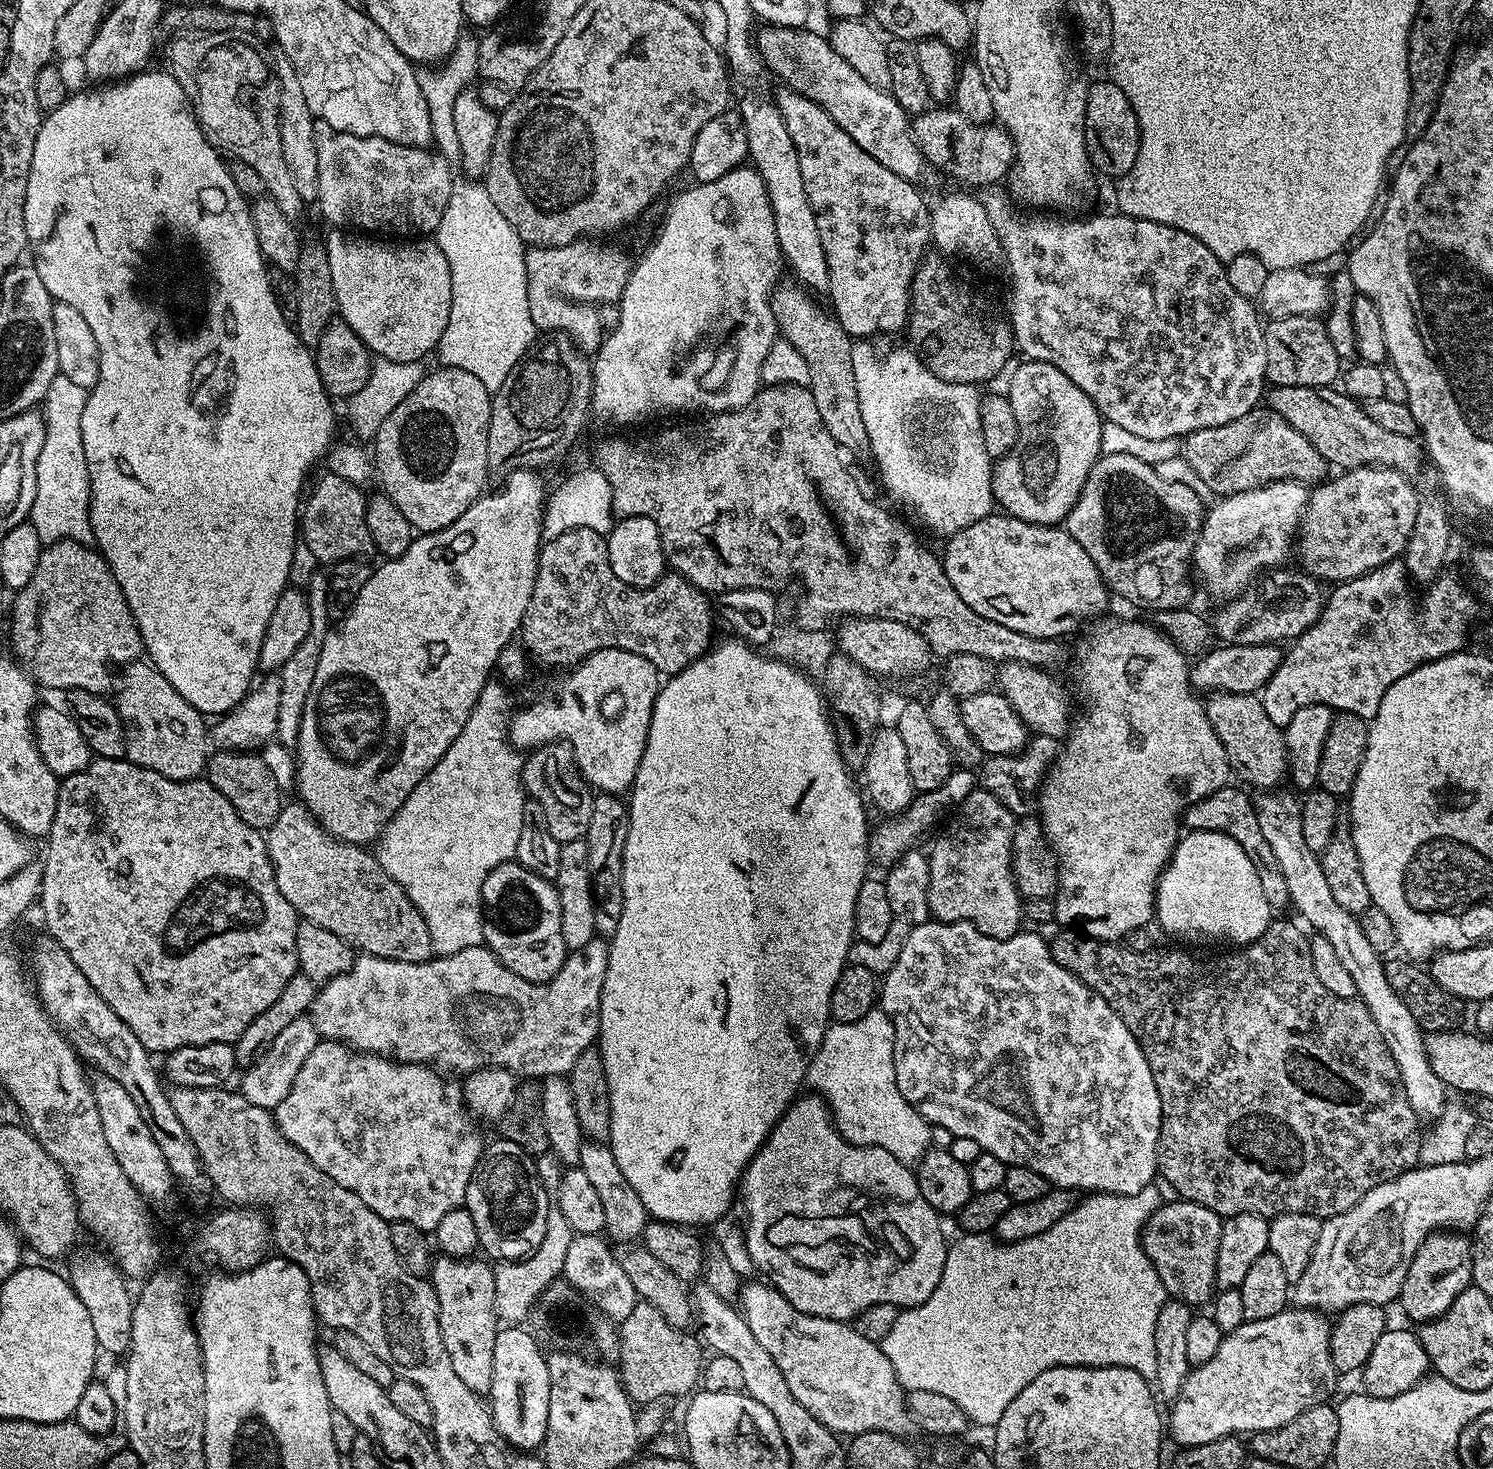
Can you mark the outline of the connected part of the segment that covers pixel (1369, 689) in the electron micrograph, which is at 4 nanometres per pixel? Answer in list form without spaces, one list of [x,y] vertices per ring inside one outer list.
[[[1397,558],[1386,562],[1382,566],[1378,566],[1374,570],[1370,570],[1366,574],[1362,574],[1353,580],[1345,580],[1337,583],[1336,588],[1327,597],[1323,611],[1320,612],[1320,619],[1314,626],[1310,626],[1305,632],[1297,636],[1291,641],[1290,647],[1284,652],[1284,661],[1278,666],[1278,670],[1274,670],[1274,674],[1270,678],[1270,682],[1266,682],[1266,686],[1262,690],[1262,699],[1266,706],[1266,714],[1270,717],[1270,722],[1274,722],[1280,729],[1286,727],[1290,722],[1290,718],[1294,718],[1294,714],[1298,714],[1298,710],[1302,710],[1302,706],[1314,706],[1315,704],[1325,704],[1330,706],[1336,712],[1353,712],[1363,718],[1363,720],[1371,722],[1374,714],[1378,714],[1378,706],[1382,702],[1382,694],[1386,694],[1386,690],[1390,690],[1390,686],[1394,682],[1398,682],[1398,678],[1406,678],[1406,674],[1410,674],[1410,670],[1414,670],[1418,666],[1428,664],[1432,660],[1437,660],[1443,656],[1452,656],[1456,652],[1461,651],[1465,647],[1464,644],[1468,640],[1468,627],[1472,624],[1472,619],[1476,616],[1477,597],[1464,589],[1464,584],[1456,576],[1446,576],[1440,574],[1435,580],[1427,585],[1428,597],[1424,600],[1424,608],[1420,608],[1416,612],[1416,608],[1412,605],[1412,600],[1408,597],[1408,584],[1410,585],[1410,577],[1405,571],[1405,561]]]

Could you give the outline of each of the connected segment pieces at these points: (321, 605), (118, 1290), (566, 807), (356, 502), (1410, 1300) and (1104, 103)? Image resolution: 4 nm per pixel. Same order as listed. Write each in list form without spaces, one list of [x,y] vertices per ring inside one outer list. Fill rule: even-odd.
[[[323,575],[312,576],[306,585],[306,595],[310,606],[310,634],[306,634],[306,642],[290,654],[290,658],[280,669],[280,685],[282,686],[282,698],[278,698],[278,726],[275,739],[281,740],[288,746],[295,745],[300,727],[302,726],[302,710],[306,706],[306,698],[310,698],[310,686],[314,686],[314,670],[318,670],[318,658],[322,654],[324,637],[330,631],[328,616],[330,617],[330,601],[328,599],[328,581]]]
[[[84,1256],[72,1264],[72,1276],[70,1283],[78,1298],[82,1298],[82,1306],[86,1306],[90,1313],[90,1323],[94,1325],[94,1338],[96,1347],[101,1353],[109,1352],[112,1356],[123,1357],[130,1346],[130,1328],[132,1326],[132,1306],[134,1303],[133,1293],[128,1293],[129,1281],[123,1272],[120,1271],[107,1257]]]
[[[567,742],[541,744],[529,751],[520,769],[520,780],[525,793],[541,808],[544,827],[560,845],[587,837],[594,792],[581,776],[576,756]]]
[[[324,474],[320,481],[311,488],[307,493],[306,499],[302,504],[302,511],[298,517],[298,536],[301,541],[304,541],[306,546],[310,546],[311,553],[314,558],[319,560],[319,563],[324,566],[337,564],[339,560],[354,560],[363,557],[363,552],[371,553],[372,535],[366,526],[366,503],[365,496],[360,492],[361,489],[357,485],[350,483],[346,478]]]
[[[1437,1230],[1425,1238],[1414,1262],[1410,1262],[1410,1270],[1406,1270],[1406,1278],[1402,1278],[1398,1305],[1415,1322],[1437,1320],[1450,1310],[1450,1302],[1471,1285],[1472,1241],[1467,1235],[1459,1236],[1456,1232],[1459,1231]]]
[[[1111,78],[1089,83],[1086,94],[1086,114],[1084,115],[1084,145],[1089,161],[1097,173],[1119,178],[1125,176],[1134,166],[1140,145],[1138,118],[1122,90]]]

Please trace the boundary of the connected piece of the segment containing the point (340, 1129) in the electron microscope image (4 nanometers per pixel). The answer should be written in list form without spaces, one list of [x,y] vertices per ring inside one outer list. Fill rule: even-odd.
[[[321,1039],[320,1043],[314,1046],[314,1050],[310,1050],[302,1070],[298,1070],[298,1078],[294,1078],[294,1086],[290,1086],[290,1094],[286,1094],[286,1098],[282,1098],[282,1102],[274,1109],[276,1125],[291,1144],[298,1146],[298,1150],[302,1150],[306,1158],[310,1158],[310,1162],[318,1166],[318,1170],[334,1178],[338,1186],[358,1194],[358,1198],[362,1198],[362,1202],[366,1202],[366,1206],[370,1206],[374,1214],[389,1222],[397,1220],[410,1222],[422,1231],[432,1234],[435,1233],[438,1222],[442,1222],[442,1218],[450,1214],[450,1210],[463,1205],[466,1190],[470,1186],[470,1178],[476,1173],[476,1167],[480,1164],[480,1158],[486,1147],[486,1140],[480,1137],[479,1130],[472,1125],[473,1117],[462,1103],[461,1085],[447,1084],[443,1078],[445,1079],[435,1067],[426,1064],[405,1064],[379,1054],[361,1054],[339,1040]]]

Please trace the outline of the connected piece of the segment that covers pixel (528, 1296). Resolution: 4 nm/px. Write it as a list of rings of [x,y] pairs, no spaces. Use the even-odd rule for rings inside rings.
[[[557,1206],[549,1207],[546,1234],[543,1235],[538,1250],[522,1261],[503,1261],[495,1267],[496,1313],[503,1321],[510,1324],[520,1324],[531,1315],[543,1292],[547,1290],[551,1283],[561,1277],[567,1251],[575,1235],[560,1208]]]

